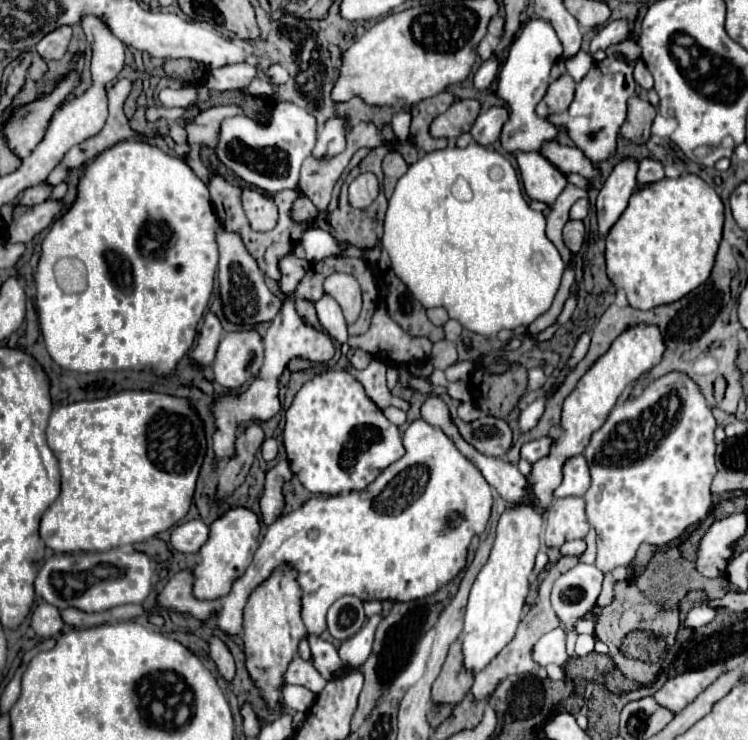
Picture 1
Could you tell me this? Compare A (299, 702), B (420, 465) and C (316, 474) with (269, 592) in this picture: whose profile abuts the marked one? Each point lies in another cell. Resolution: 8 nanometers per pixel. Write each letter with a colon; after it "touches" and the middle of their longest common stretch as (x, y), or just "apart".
A: touches (280, 693)
B: touches (263, 581)
C: apart

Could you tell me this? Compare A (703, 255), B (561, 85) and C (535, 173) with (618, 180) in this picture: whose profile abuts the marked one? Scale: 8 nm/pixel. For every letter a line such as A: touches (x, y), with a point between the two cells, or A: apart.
A: touches (621, 213)
B: apart
C: apart

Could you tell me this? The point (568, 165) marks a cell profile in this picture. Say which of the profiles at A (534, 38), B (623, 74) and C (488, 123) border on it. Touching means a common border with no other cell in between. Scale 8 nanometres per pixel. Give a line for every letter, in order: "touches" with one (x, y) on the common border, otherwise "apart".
A: touches (545, 141)
B: touches (585, 156)
C: apart

